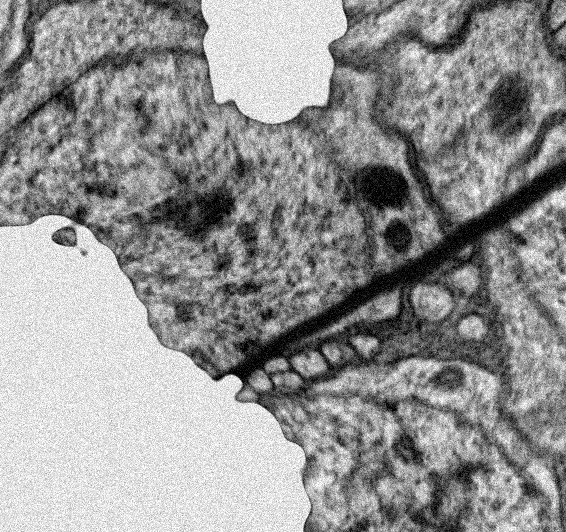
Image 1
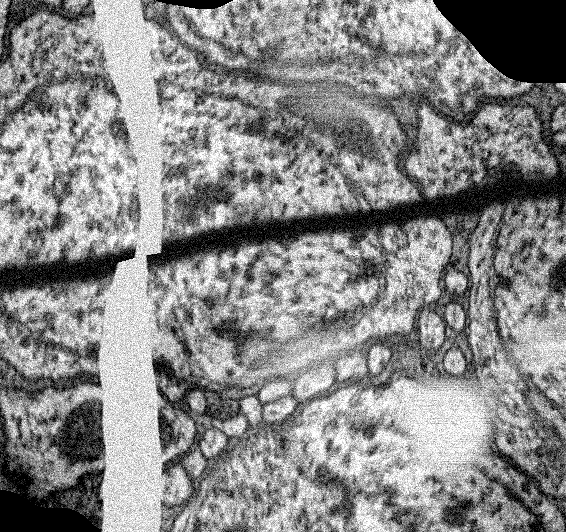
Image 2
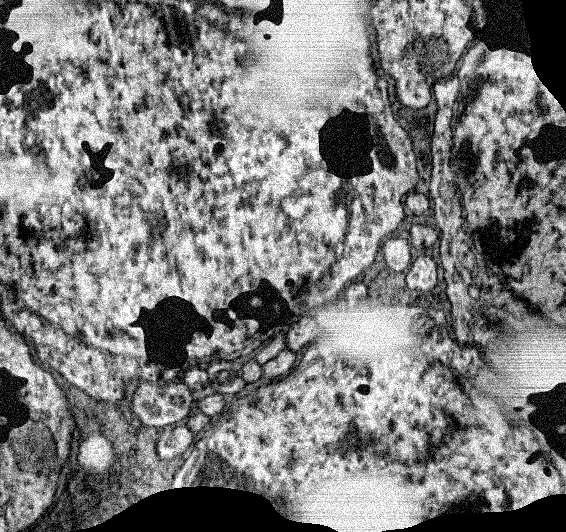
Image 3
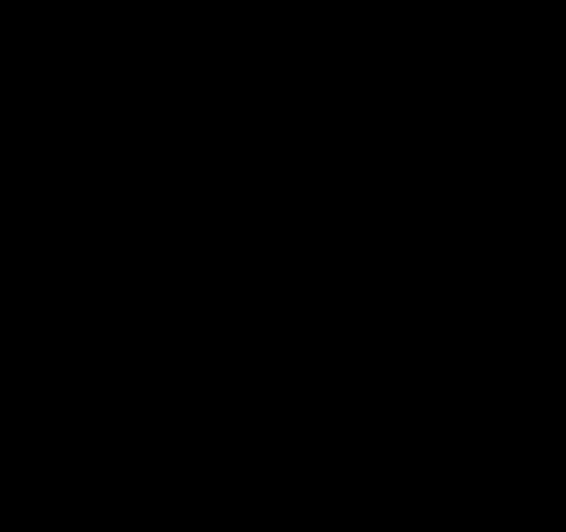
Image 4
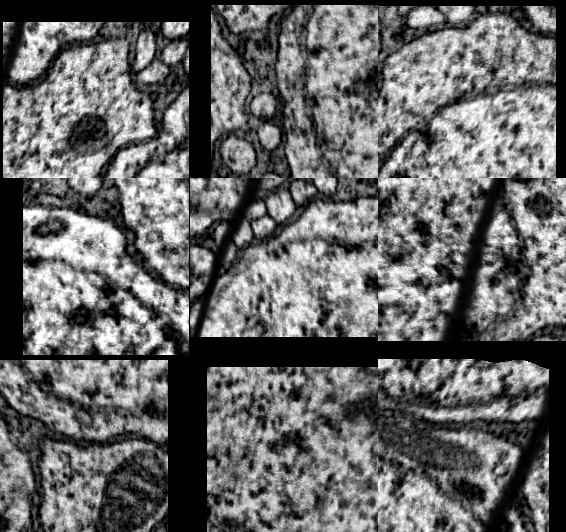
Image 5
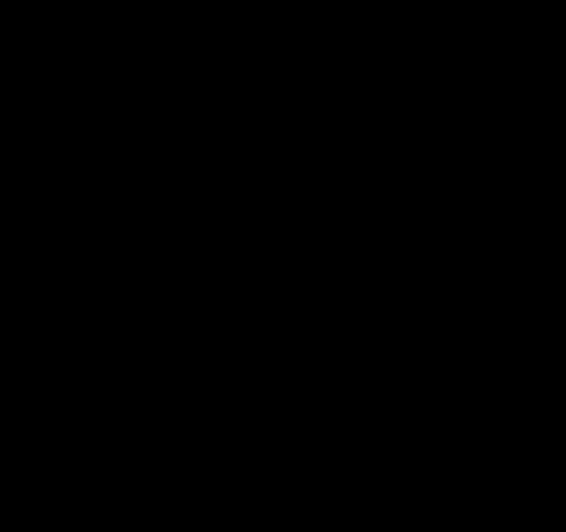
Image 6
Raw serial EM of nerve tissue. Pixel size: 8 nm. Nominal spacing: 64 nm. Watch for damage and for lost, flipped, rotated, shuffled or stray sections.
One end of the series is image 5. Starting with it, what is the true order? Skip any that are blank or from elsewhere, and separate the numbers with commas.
5, 1, 2, 3

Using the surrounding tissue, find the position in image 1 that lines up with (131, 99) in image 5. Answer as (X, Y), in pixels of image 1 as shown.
(554, 56)

